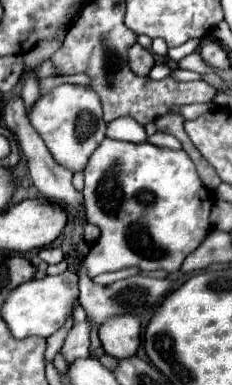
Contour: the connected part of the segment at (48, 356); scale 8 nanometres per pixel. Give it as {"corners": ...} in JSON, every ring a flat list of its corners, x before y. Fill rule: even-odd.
{"corners":[[70,316,70,320,64,324,64,328,60,328,52,338,46,340,46,342,48,342,48,348,46,348,46,352,44,352,44,360,46,360,46,362,52,362,54,356,60,352,60,348,62,348,62,344,64,344,66,334,68,334,70,328,72,328,72,316]]}

